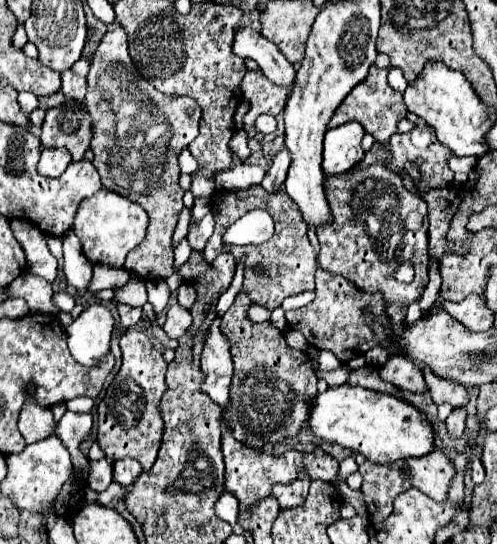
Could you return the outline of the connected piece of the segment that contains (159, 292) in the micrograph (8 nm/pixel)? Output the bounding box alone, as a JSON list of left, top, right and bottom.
[145,280,171,314]

